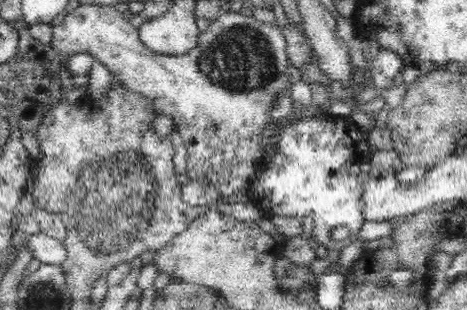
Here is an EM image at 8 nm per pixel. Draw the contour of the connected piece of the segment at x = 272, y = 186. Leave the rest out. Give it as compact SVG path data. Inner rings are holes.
M315 110L301 113L298 117L293 117L293 122L288 126L283 127L278 131L278 135L280 139L280 146L276 148L274 155L272 156L272 160L265 161L264 159L260 162L258 166L258 170L255 172L254 176L248 179L248 184L246 189L249 189L250 201L254 203L265 216L272 215L280 215L280 216L298 216L302 217L311 217L313 219L314 231L313 237L320 245L325 245L326 249L340 251L344 247L348 246L348 244L356 243L359 240L359 231L362 229L365 221L362 217L362 196L363 196L363 186L362 182L358 180L358 176L360 176L360 166L364 164L364 162L369 162L371 160L370 153L371 148L368 142L368 135L364 130L360 129L354 122L352 122L349 117L335 117L333 120L326 120L326 116L321 116L321 111ZM338 226L346 226L350 230L350 236L345 240L334 240L332 237L332 230L337 228Z

